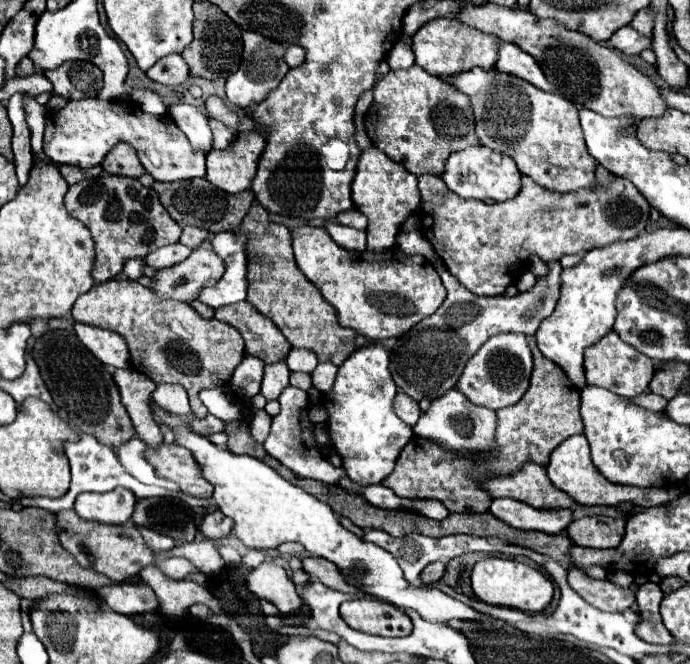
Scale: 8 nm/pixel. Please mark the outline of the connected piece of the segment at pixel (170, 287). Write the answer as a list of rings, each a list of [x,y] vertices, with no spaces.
[[[205,240],[192,254],[170,268],[156,270],[152,290],[158,298],[174,302],[194,302],[202,288],[214,286],[224,274],[222,260],[214,254],[210,240]]]

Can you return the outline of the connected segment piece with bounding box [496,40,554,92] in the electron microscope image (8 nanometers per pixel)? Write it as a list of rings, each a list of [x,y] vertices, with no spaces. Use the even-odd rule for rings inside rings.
[[[500,40],[496,68],[530,82],[530,84],[534,84],[540,90],[554,92],[554,84],[550,84],[546,80],[542,68],[538,68],[538,62],[528,52],[522,52],[522,48],[518,48],[516,44]]]

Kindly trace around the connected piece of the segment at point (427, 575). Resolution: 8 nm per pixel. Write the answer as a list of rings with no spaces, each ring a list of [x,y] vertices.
[[[434,562],[434,564],[428,564],[428,566],[422,570],[420,578],[422,578],[422,582],[424,582],[426,586],[430,586],[430,584],[438,582],[438,580],[442,578],[442,574],[444,574],[444,564],[442,564],[442,562]]]

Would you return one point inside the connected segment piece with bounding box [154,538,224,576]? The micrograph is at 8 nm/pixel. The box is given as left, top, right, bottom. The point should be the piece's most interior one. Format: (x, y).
(203, 554)

